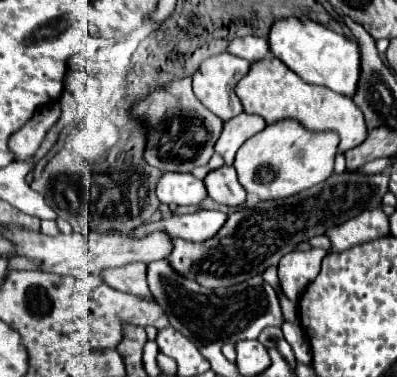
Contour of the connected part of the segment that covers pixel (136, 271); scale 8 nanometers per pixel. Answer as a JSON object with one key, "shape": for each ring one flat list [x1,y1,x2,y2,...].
{"shape":[[135,262,119,268,107,268,101,272,101,278,119,292,133,294,133,296,147,296,151,292,147,288,145,272,147,272,147,264]]}

